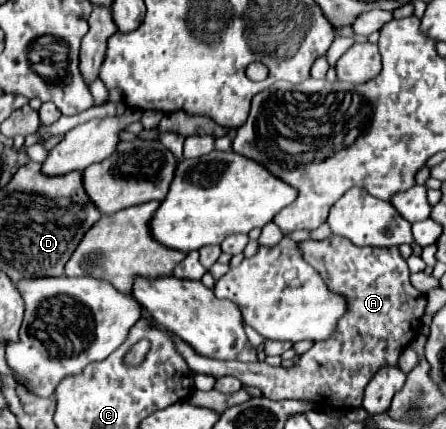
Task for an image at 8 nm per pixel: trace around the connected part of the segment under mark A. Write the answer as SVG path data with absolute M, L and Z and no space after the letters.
M339 235L323 241L307 239L299 243L299 247L305 261L319 271L329 289L347 297L349 311L341 317L333 337L327 341L317 341L291 369L271 367L267 363L219 361L203 357L195 353L195 349L189 349L189 345L177 339L173 333L167 335L175 341L175 347L179 353L183 353L187 365L191 365L195 373L213 377L233 375L243 385L259 387L263 395L273 401L309 399L317 405L333 409L361 407L363 391L371 377L385 365L397 365L399 355L417 335L419 319L425 313L427 299L409 283L409 267L407 261L399 255L397 247L357 247Z

